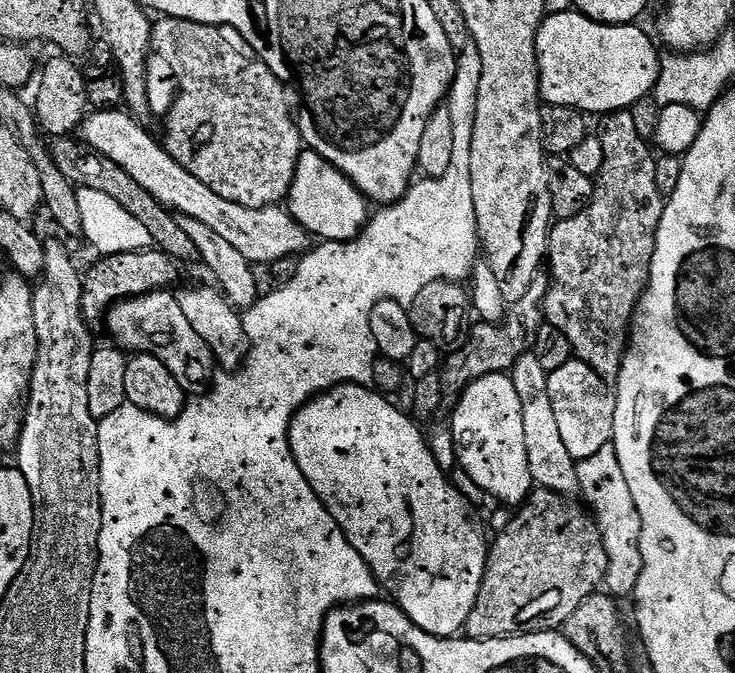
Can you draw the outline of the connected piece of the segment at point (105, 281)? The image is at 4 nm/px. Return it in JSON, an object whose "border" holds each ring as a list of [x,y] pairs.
{"border":[[[159,250],[101,255],[99,259],[100,261],[82,276],[84,282],[82,309],[88,322],[94,322],[99,316],[101,319],[113,304],[126,301],[131,296],[171,289],[173,287],[171,284],[180,276],[181,265]]]}

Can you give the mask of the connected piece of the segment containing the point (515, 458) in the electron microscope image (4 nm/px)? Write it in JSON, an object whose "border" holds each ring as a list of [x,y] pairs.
{"border":[[[499,372],[486,378],[478,378],[466,391],[460,395],[451,409],[452,441],[456,447],[455,459],[459,467],[470,474],[474,482],[487,493],[492,500],[496,499],[504,506],[519,506],[527,500],[534,491],[532,475],[530,474],[530,458],[526,458],[526,433],[522,427],[522,402],[518,399],[518,390],[514,390],[511,375]]]}

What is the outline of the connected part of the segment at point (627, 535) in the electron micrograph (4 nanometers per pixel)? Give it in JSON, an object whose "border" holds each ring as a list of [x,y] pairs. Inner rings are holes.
{"border":[[[607,446],[593,454],[590,458],[579,461],[576,465],[578,474],[579,495],[583,503],[587,505],[593,516],[596,518],[596,524],[600,527],[602,542],[606,546],[606,558],[608,559],[608,574],[606,577],[606,588],[613,597],[620,596],[631,597],[638,586],[638,578],[642,574],[642,554],[640,553],[640,539],[642,538],[642,518],[638,514],[638,506],[634,504],[634,497],[630,494],[630,486],[626,482],[626,474],[622,474],[622,466],[618,462],[616,449]]]}

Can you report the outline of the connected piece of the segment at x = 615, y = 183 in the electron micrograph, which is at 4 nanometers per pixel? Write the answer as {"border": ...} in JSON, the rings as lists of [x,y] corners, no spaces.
{"border":[[[628,110],[623,112],[610,112],[599,117],[600,129],[598,135],[602,142],[602,151],[604,153],[604,161],[602,162],[602,170],[594,178],[596,189],[592,195],[592,200],[586,206],[586,210],[582,210],[582,214],[578,214],[574,218],[566,218],[565,220],[556,220],[553,223],[548,234],[548,254],[546,257],[547,267],[552,267],[550,271],[550,283],[548,293],[544,299],[544,319],[547,323],[553,324],[569,339],[572,347],[572,355],[575,359],[590,366],[598,377],[605,381],[608,385],[615,385],[616,379],[620,376],[620,371],[624,365],[624,354],[628,351],[628,341],[630,339],[630,329],[632,321],[636,315],[636,307],[639,306],[640,300],[644,296],[644,291],[648,289],[648,279],[650,278],[650,266],[654,262],[654,246],[656,245],[656,235],[658,234],[658,226],[662,222],[662,214],[664,213],[665,197],[658,194],[658,186],[654,186],[654,166],[656,165],[656,156],[650,147],[649,141],[642,135],[638,134],[638,129],[634,126],[634,120]]]}

